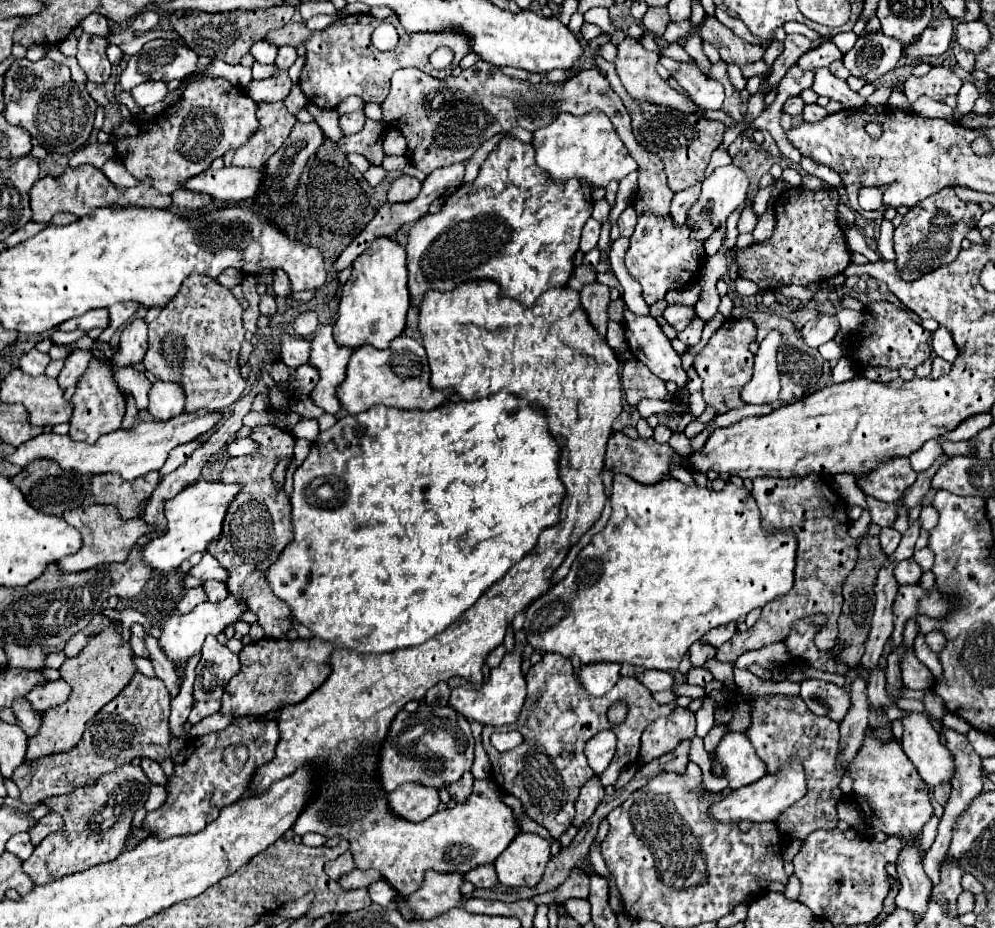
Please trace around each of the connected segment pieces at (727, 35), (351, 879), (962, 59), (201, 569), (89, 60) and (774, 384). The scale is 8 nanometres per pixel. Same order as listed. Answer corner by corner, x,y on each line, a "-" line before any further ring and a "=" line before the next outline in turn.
707,17
703,21
699,35
703,37
703,41
709,41
711,45
717,47
721,59
727,65
745,67
749,63
755,63
755,61
763,59
763,53
765,53
763,47
751,45
751,43
739,39
729,27
719,23
715,17
=
353,869
351,873
345,873
341,879
339,879
339,885
343,889
361,889
361,887
367,887
369,883
381,879
381,875
371,869
371,871
361,871
361,869
=
953,41
953,51
955,51
955,59
957,59
957,63
959,63
967,73
973,73
973,61
975,61
975,57
971,57
971,53
961,51
961,49
957,47
955,41
=
203,553
203,559
199,565
191,567
189,569
189,575
191,577
197,577
197,579
215,579
215,581
225,581
227,579
227,571
221,567
221,563
211,557
209,553
=
83,33
79,37
79,51
77,51
77,61
81,69
85,71
87,79
97,81
97,83
107,83
111,77
111,63
105,55
105,49
109,45
107,37
101,35
89,35
=
771,331
757,355
755,355
755,373
753,379
743,387
741,397
745,403
773,403
779,395
779,369
777,355
779,345
783,345
783,335
779,331

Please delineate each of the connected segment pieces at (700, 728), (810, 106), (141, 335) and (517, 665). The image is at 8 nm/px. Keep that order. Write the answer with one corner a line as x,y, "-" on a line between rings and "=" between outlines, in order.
705,697
703,699
703,707
695,713
695,717
697,717
697,737
705,737
709,733
709,729
715,725
713,709
715,709
713,699
711,697
=
807,103
803,109
803,119
805,121
821,121
823,117
827,117
827,111
823,107
819,107
817,103
=
135,319
121,331
119,353
113,357
117,367
129,367
143,361
148,347
148,325
144,319
=
517,645
513,655
505,655
501,665
497,669
491,669
489,679
481,687
477,687
477,689
469,689
469,687
453,689
447,705
451,709
455,709
459,715
463,715
467,721
477,721
481,725
491,725
495,729
499,729
503,725
513,725
519,717
519,711
521,711
525,695
527,695
525,677
521,673
521,657
519,657
521,651
523,651
523,645

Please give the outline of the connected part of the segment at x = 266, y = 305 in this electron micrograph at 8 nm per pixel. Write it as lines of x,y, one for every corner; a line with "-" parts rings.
265,293
265,295
261,295
259,309
261,309
261,313
263,313
263,315
275,315
275,313
277,313
275,295
273,295
273,293

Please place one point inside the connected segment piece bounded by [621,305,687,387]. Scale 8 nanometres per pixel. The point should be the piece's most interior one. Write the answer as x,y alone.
648,343

